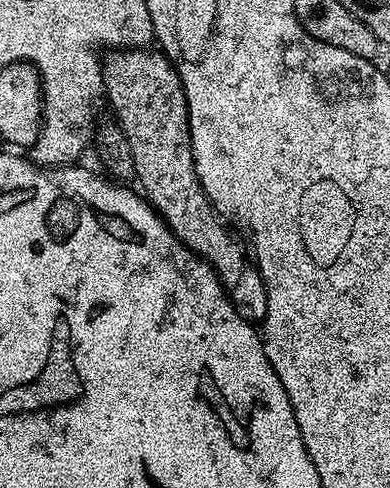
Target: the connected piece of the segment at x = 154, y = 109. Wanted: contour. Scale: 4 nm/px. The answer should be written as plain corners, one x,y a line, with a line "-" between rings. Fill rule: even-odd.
122,48
111,54
114,55
108,60
105,59
102,68
104,98
108,106
110,102
111,108
114,109
116,123
132,150
132,158
135,160
135,179
137,184
142,185
141,193
158,211
166,227
192,253
204,259
217,272
222,287
234,299
235,306
239,307
251,322
261,323
266,316
266,286
262,283
261,274
248,261
247,251
245,254
241,244
222,227
223,219
216,213
215,203
208,201
205,192
202,191
192,156
188,104
176,68
166,59
165,54
154,48

